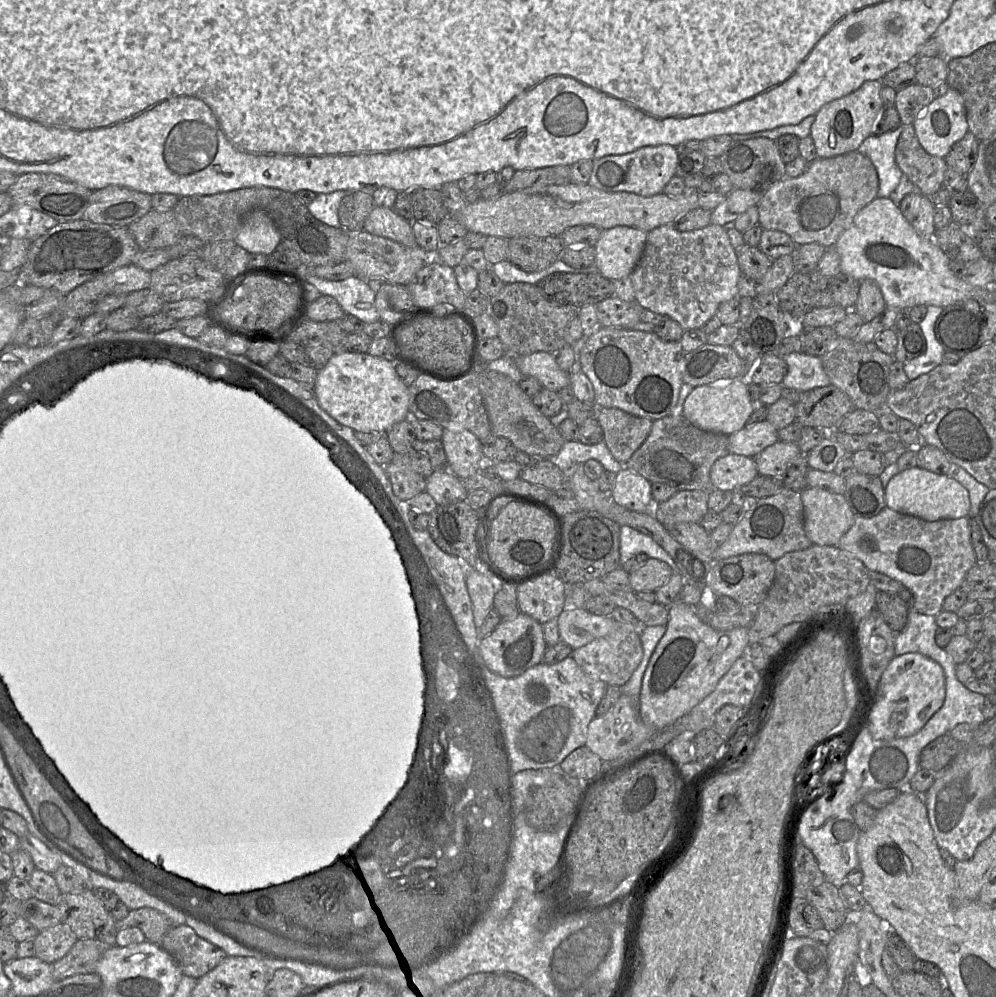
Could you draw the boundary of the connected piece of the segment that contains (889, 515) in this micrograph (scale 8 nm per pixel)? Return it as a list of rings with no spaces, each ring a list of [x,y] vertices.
[[[885,507],[870,518],[855,517],[838,546],[858,558],[869,571],[883,573],[903,584],[912,594],[912,607],[936,616],[944,599],[961,587],[977,558],[971,543],[969,517],[926,521]]]

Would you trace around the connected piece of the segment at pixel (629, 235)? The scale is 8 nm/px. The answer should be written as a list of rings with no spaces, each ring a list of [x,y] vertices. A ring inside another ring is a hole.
[[[616,226],[602,230],[595,247],[595,269],[609,280],[630,276],[637,265],[647,239],[647,232]]]

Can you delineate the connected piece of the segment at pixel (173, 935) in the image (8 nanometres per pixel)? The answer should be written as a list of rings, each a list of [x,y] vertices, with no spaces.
[[[173,926],[158,944],[177,963],[183,976],[199,979],[227,955],[187,926]]]

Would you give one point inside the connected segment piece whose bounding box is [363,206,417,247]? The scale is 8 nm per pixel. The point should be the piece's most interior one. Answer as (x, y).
(382, 221)

